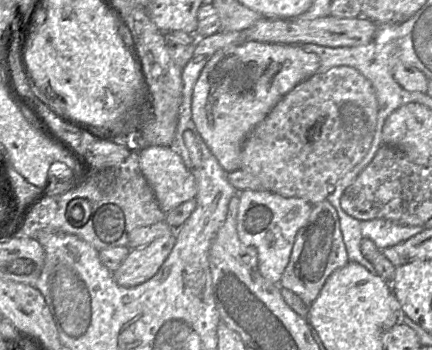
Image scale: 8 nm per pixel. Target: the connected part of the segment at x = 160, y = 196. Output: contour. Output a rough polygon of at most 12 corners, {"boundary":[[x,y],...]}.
{"boundary":[[171,147],[139,166],[163,212],[195,199],[194,175]]}

